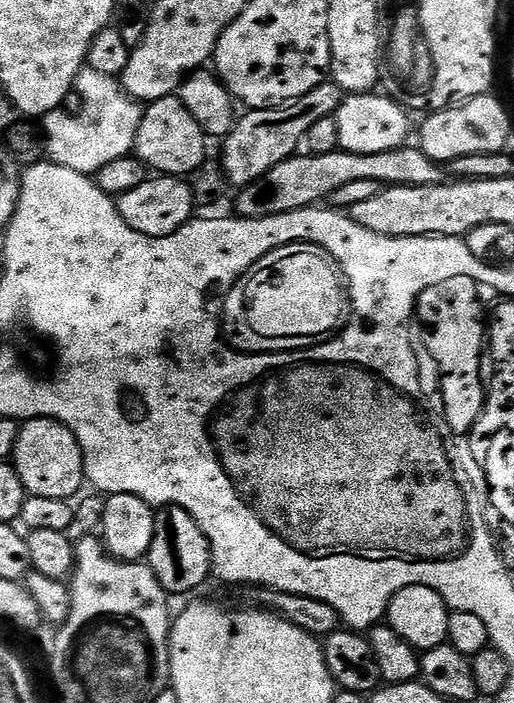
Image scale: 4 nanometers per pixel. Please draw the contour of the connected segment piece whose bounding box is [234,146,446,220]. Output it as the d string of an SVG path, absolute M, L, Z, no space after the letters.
M418 146L382 150L382 154L354 154L343 150L317 156L297 154L286 162L278 162L274 170L239 189L234 196L234 212L237 217L245 220L286 214L327 201L349 182L371 180L382 186L434 186L445 183L446 172L436 161L426 158Z

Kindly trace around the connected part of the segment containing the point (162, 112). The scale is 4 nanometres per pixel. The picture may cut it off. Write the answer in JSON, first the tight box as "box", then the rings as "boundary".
{"box":[134,94,210,178],"boundary":[[[173,94],[151,101],[144,108],[144,117],[134,138],[134,155],[153,173],[188,178],[209,159],[208,144],[210,140],[204,135],[202,126],[198,126],[190,110],[182,106],[179,95]]]}

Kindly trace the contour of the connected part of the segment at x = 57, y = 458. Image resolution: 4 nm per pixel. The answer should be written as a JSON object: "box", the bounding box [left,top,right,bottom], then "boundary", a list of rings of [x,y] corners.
{"box":[14,420,86,500],"boundary":[[[29,420],[21,427],[14,453],[14,467],[25,493],[29,496],[72,500],[81,495],[80,487],[85,487],[86,484],[84,451],[80,449],[80,443],[74,438],[71,430],[65,424],[59,424],[57,420]]]}

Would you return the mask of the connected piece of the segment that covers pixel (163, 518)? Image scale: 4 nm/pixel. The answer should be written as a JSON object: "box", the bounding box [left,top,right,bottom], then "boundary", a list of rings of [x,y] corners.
{"box":[146,506,212,597],"boundary":[[[164,506],[156,513],[154,542],[146,563],[158,578],[165,592],[173,597],[192,592],[203,586],[212,576],[212,543],[186,510]]]}

